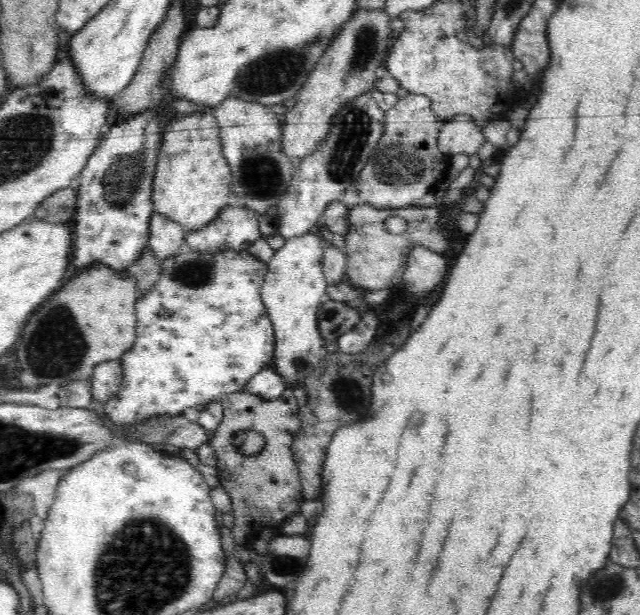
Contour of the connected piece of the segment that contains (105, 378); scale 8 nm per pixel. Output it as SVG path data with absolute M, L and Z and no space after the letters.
M105 360L99 362L93 370L91 383L92 397L105 404L111 400L121 386L123 380L123 369L120 360Z

